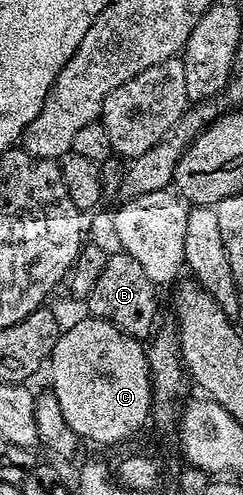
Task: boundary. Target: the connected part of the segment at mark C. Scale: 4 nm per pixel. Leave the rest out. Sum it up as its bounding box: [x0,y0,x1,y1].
[49,317,151,443]

